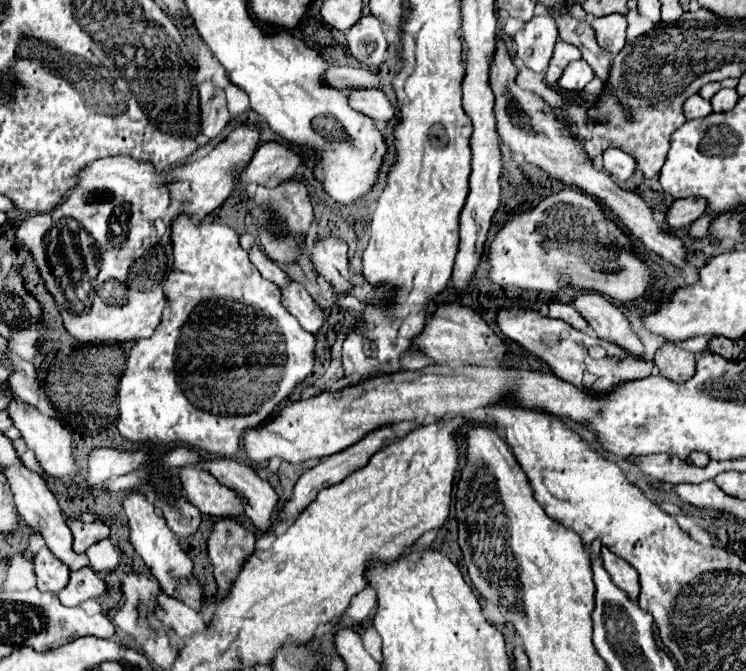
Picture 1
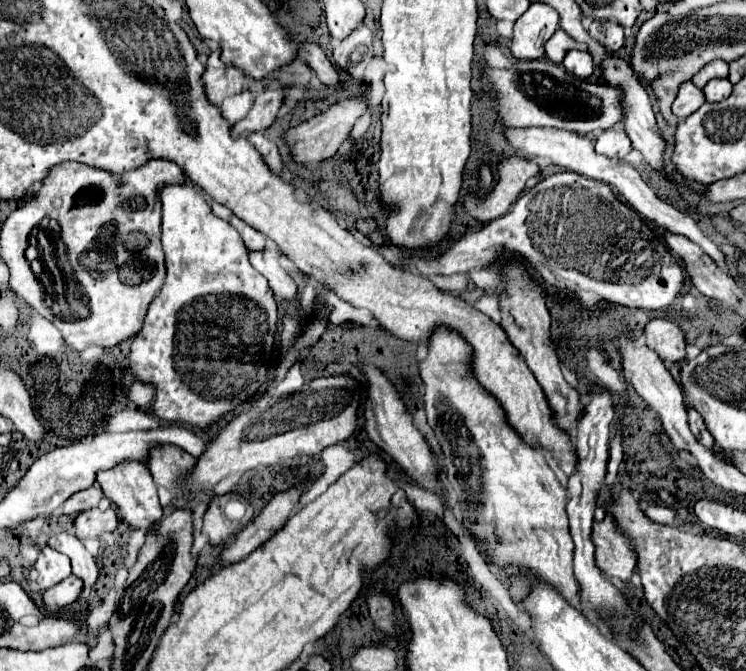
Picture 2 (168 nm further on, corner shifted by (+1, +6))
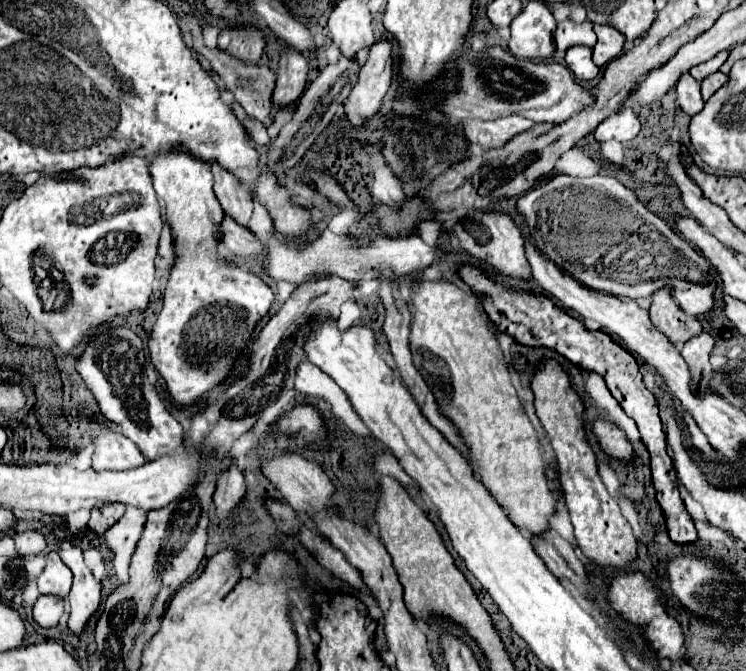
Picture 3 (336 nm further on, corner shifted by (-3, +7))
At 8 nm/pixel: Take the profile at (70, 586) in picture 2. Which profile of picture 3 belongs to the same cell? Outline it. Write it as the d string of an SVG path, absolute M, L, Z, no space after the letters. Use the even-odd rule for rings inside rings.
M39 596L39 600L33 606L33 618L45 628L55 626L63 616L63 612L65 612L65 600L59 596Z

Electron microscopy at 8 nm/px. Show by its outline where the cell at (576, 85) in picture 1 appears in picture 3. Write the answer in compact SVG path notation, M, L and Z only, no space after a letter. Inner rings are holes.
M575 46L569 48L565 54L565 62L567 68L571 68L571 72L575 74L577 80L595 80L599 74L599 66L591 60L591 48L587 46Z

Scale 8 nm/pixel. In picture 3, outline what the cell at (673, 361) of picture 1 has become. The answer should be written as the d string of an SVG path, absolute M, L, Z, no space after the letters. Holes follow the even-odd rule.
M669 288L655 292L651 308L649 308L649 318L653 326L671 340L671 344L687 342L689 338L699 336L703 332L697 316L687 316L675 304L675 300L671 300Z

